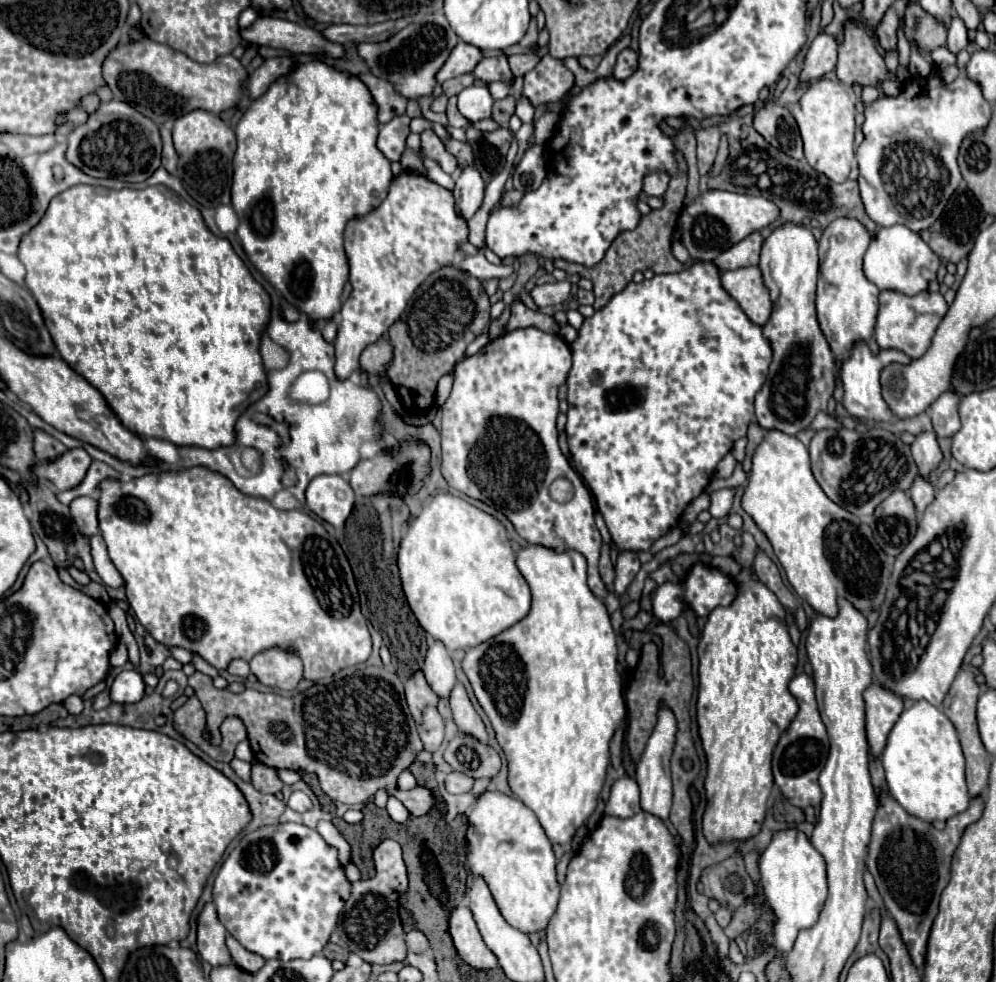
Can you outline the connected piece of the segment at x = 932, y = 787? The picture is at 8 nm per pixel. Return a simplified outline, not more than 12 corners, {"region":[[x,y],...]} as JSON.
{"region":[[915,701],[881,753],[895,801],[923,821],[969,807],[941,709]]}

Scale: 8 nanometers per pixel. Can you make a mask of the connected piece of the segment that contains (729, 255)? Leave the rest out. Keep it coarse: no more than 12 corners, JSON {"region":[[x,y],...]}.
{"region":[[751,233],[723,251],[715,265],[733,271],[759,263],[761,235]]}

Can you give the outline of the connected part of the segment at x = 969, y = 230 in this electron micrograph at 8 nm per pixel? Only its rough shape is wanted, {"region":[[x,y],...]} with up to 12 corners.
{"region":[[957,191],[937,223],[921,233],[945,261],[969,257],[979,203]]}

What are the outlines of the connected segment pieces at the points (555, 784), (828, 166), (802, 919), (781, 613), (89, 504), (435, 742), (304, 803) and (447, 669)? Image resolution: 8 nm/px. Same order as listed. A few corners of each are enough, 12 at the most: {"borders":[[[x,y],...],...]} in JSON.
{"borders":[[[575,549],[461,667],[551,843],[595,811],[627,715]],[[819,79],[791,115],[807,163],[849,177],[855,105],[839,81]],[[797,829],[759,859],[777,913],[771,945],[791,951],[827,897],[825,859]],[[749,577],[709,613],[697,725],[703,835],[753,839],[799,711],[785,609]],[[77,497],[69,507],[81,533],[99,533],[97,499]],[[425,709],[419,725],[425,751],[443,743],[443,719],[437,709]],[[295,791],[287,805],[299,813],[313,809],[303,791]],[[443,643],[429,645],[423,673],[437,697],[449,699],[455,679]]]}

